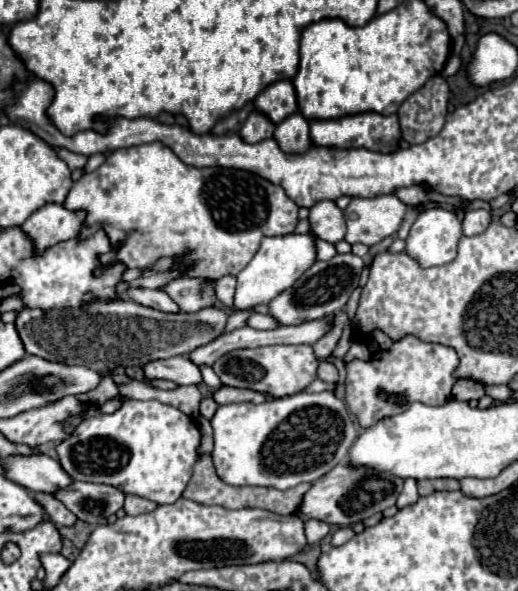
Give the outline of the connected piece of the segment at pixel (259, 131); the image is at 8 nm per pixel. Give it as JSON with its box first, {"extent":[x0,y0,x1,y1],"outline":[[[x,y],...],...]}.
{"extent":[239,112,275,142],"outline":[[[251,112],[239,130],[245,142],[261,142],[265,138],[273,138],[273,132],[275,132],[275,124],[269,122],[269,118],[265,118],[265,114],[261,112]]]}

